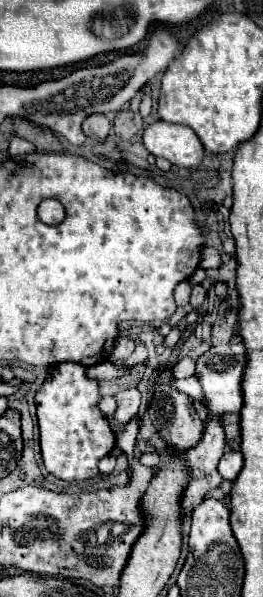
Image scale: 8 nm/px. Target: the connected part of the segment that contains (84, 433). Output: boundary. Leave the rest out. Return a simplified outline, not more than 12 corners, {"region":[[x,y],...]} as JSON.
{"region":[[57,364],[35,394],[47,472],[99,474],[115,448],[97,380]]}

